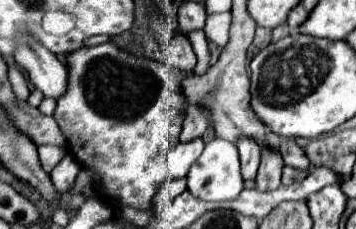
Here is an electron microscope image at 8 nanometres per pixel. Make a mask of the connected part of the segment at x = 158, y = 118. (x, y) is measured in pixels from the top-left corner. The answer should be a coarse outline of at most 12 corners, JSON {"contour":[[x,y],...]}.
{"contour":[[112,42],[68,56],[54,118],[104,202],[150,210],[182,72]]}

